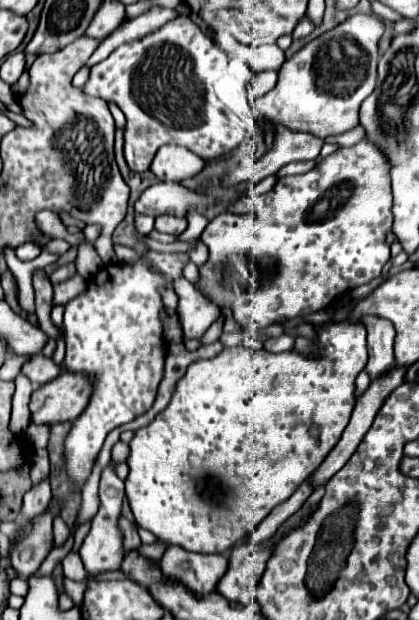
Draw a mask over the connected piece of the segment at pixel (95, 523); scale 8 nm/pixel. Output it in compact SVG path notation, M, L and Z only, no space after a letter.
M119 440L111 450L111 461L100 477L99 482L99 511L91 521L91 529L79 549L79 555L83 559L83 565L87 569L87 575L97 575L101 571L113 571L121 567L125 549L123 549L123 533L119 529L119 517L121 517L121 507L123 507L123 497L125 497L125 485L123 481L116 475L113 466L117 462L126 461L129 455L128 444Z

